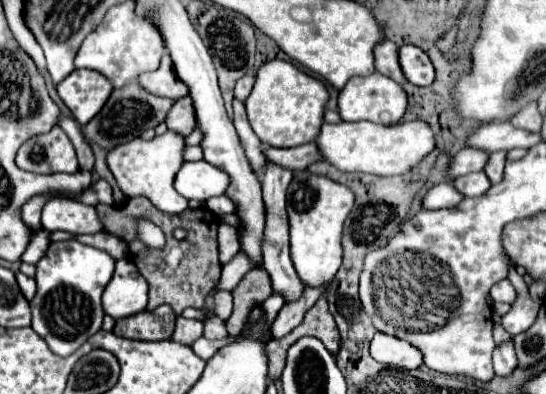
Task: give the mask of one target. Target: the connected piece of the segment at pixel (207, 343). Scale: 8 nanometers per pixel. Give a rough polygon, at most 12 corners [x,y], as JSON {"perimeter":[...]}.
{"perimeter":[[227,336],[222,340],[207,340],[200,337],[192,350],[208,361],[224,345],[236,337]]}

